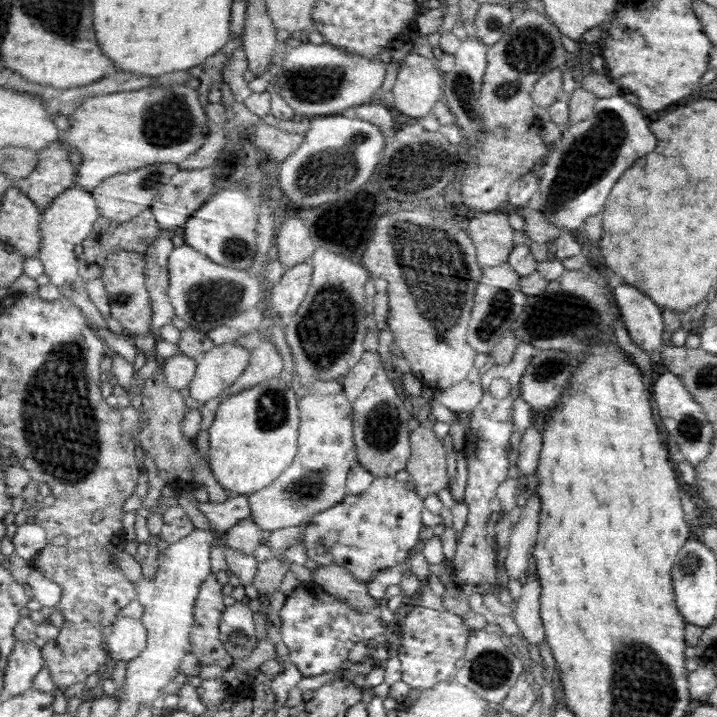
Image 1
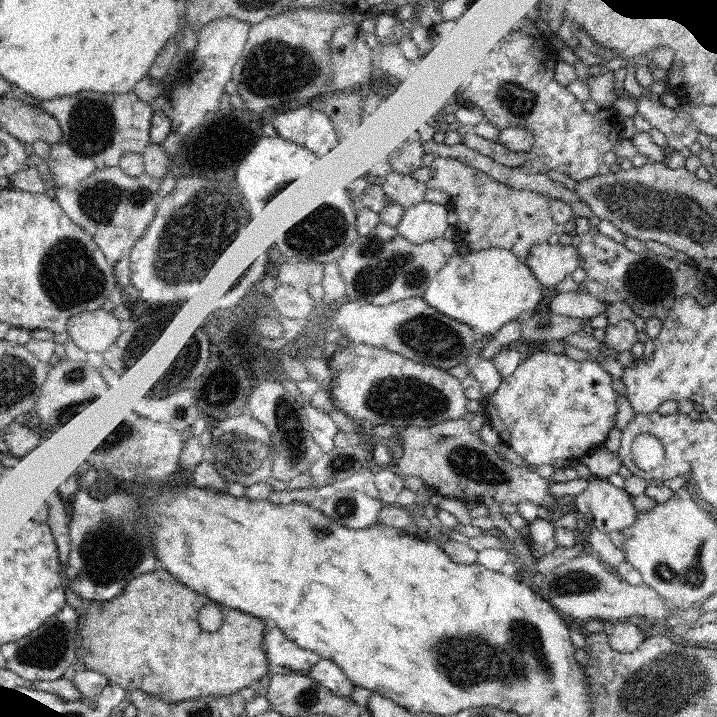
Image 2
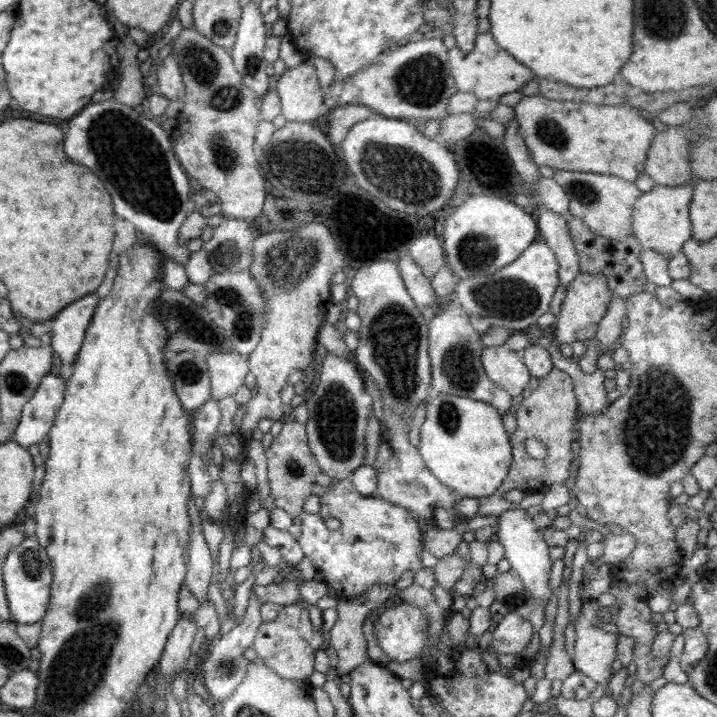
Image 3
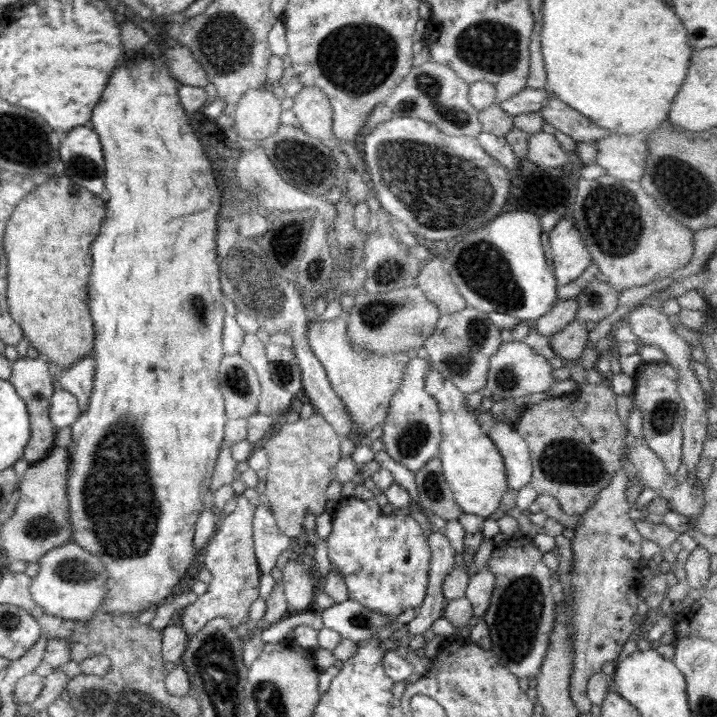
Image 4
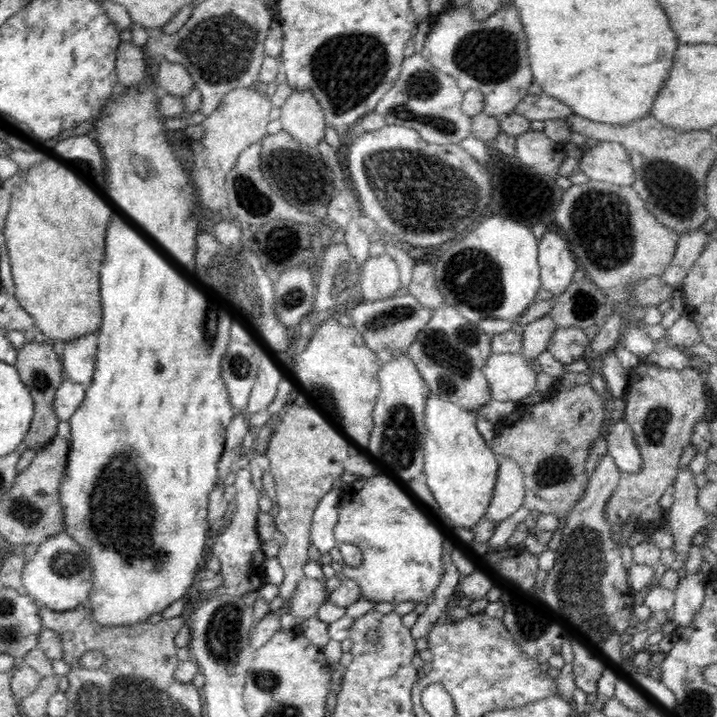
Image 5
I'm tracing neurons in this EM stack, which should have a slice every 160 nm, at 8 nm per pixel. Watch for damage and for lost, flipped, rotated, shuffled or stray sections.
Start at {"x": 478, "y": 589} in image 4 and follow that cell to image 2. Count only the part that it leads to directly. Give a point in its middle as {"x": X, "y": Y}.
{"x": 580, "y": 304}

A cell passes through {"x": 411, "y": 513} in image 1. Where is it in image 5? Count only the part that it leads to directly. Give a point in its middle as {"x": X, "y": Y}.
{"x": 402, "y": 543}

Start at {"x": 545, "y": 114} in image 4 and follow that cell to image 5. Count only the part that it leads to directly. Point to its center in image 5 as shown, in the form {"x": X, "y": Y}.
{"x": 671, "y": 168}

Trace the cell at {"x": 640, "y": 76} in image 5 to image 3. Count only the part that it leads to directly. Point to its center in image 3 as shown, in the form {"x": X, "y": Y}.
{"x": 563, "y": 6}

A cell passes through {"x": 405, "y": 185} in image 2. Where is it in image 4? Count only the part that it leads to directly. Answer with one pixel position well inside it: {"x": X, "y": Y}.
{"x": 563, "y": 314}

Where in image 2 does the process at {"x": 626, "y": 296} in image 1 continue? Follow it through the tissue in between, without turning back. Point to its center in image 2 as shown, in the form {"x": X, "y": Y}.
{"x": 281, "y": 649}

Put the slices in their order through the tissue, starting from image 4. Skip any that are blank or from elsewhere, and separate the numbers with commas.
4, 5, 2, 3, 1

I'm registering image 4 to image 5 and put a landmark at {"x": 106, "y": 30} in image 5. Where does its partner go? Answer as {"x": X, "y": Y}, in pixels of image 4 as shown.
{"x": 113, "y": 22}

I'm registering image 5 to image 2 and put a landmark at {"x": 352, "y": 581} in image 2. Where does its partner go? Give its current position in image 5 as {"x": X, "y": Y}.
{"x": 161, "y": 392}

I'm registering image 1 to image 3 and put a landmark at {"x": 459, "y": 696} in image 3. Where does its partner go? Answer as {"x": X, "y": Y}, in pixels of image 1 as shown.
{"x": 257, "y": 696}

